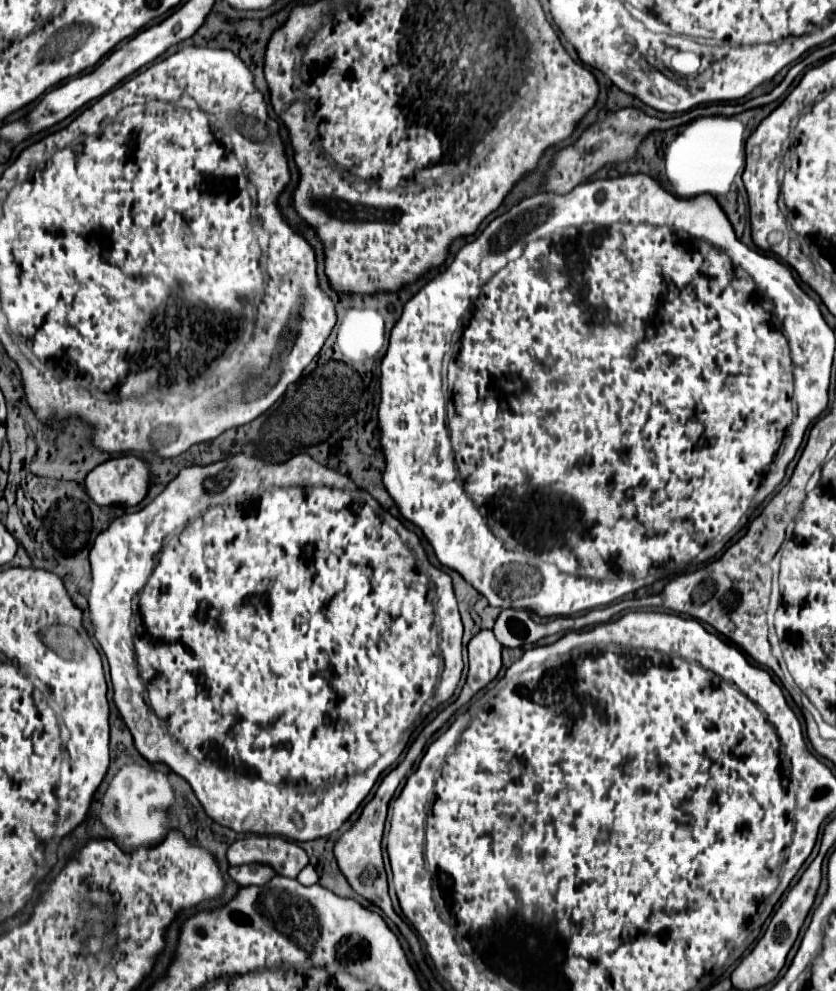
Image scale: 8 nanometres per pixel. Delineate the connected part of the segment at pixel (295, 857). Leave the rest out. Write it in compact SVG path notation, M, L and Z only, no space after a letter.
M249 836L237 840L227 850L229 864L265 862L275 868L277 874L287 878L297 878L301 884L315 884L319 876L311 864L307 864L307 854L295 842L271 836Z

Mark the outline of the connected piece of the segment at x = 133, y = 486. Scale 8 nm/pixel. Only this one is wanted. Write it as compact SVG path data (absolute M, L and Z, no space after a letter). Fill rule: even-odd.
M127 454L127 456L119 456L119 458L111 458L103 464L99 464L97 468L93 468L83 486L89 492L89 496L93 498L93 502L97 502L97 506L109 506L109 504L127 504L127 506L135 506L139 504L147 492L149 492L149 482L151 482L151 470L149 470L149 462Z

